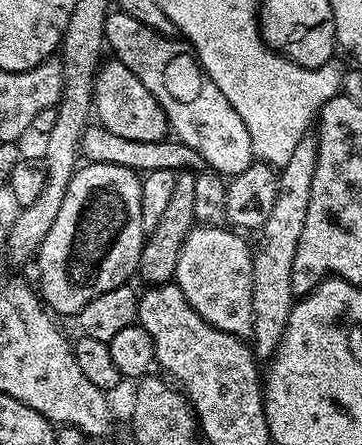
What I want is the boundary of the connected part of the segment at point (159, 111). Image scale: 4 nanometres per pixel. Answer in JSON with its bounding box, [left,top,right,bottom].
[93,59,169,141]

